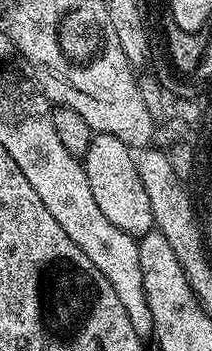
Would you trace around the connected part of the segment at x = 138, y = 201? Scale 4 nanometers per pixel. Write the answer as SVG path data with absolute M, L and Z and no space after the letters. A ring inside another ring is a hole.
M94 134L91 145L83 156L87 182L91 185L91 194L103 217L115 225L115 229L123 229L123 233L140 237L154 230L151 201L147 201L147 189L143 189L143 181L139 181L139 169L132 161L129 146L119 137Z

